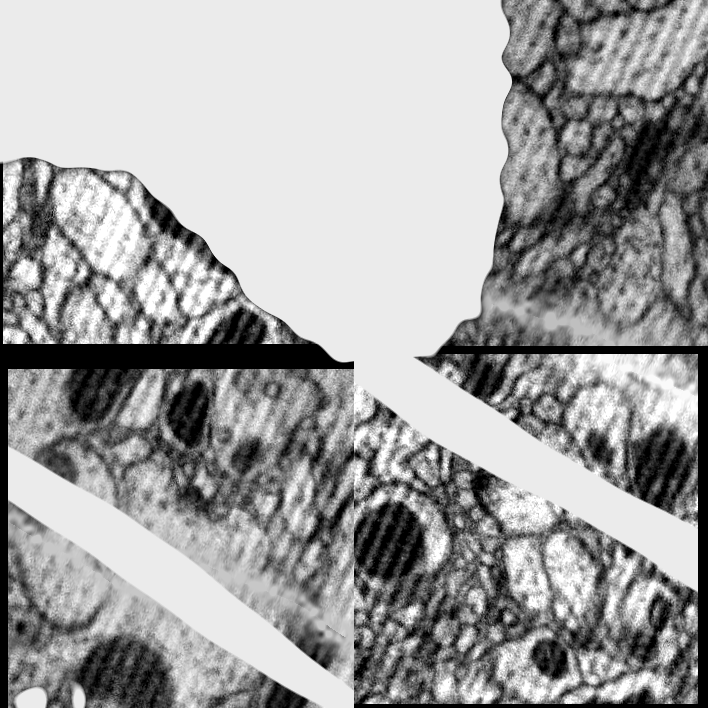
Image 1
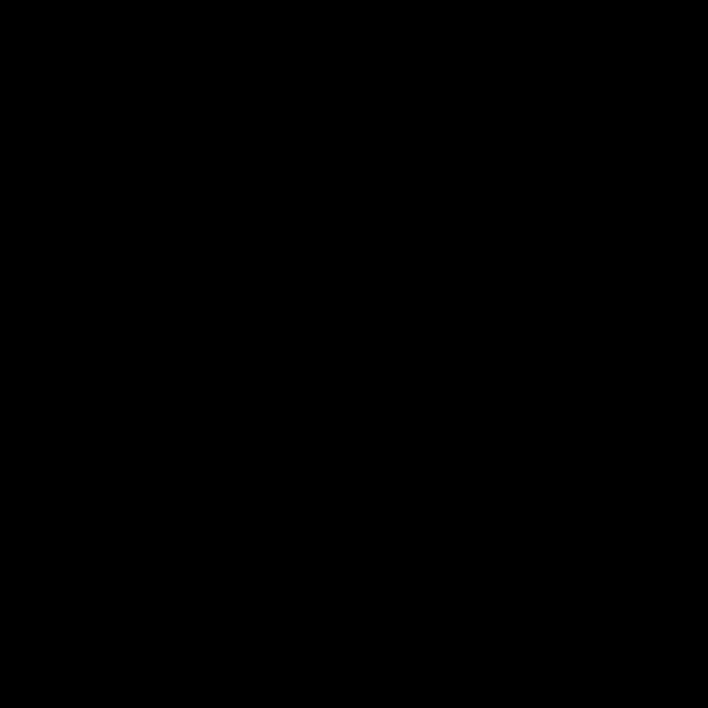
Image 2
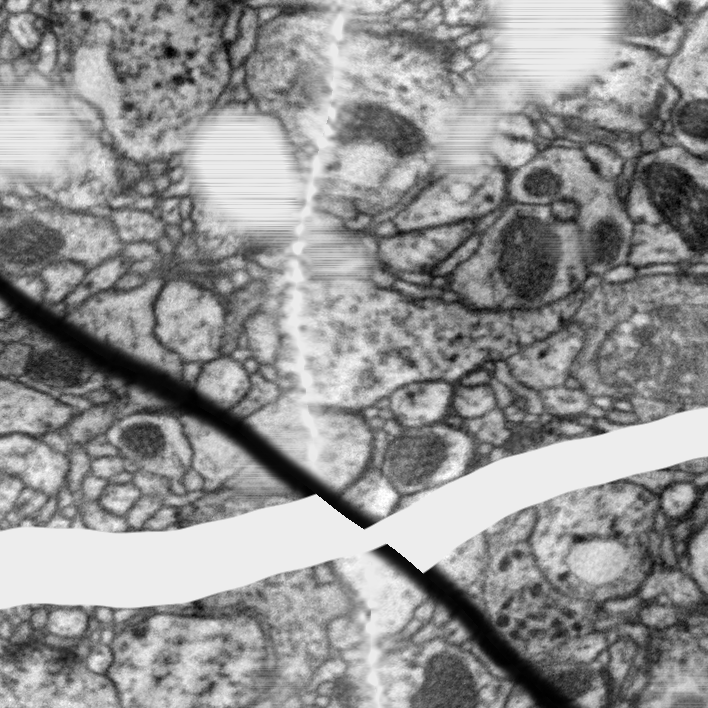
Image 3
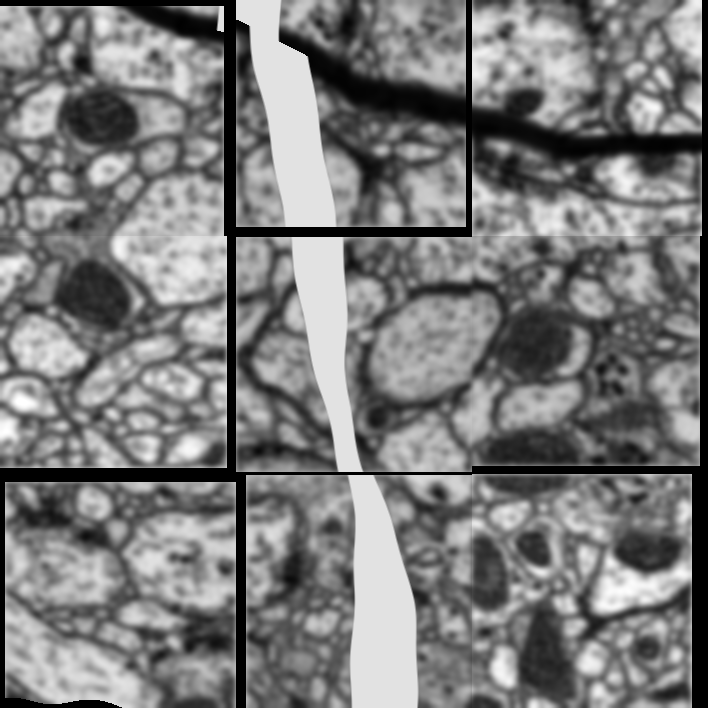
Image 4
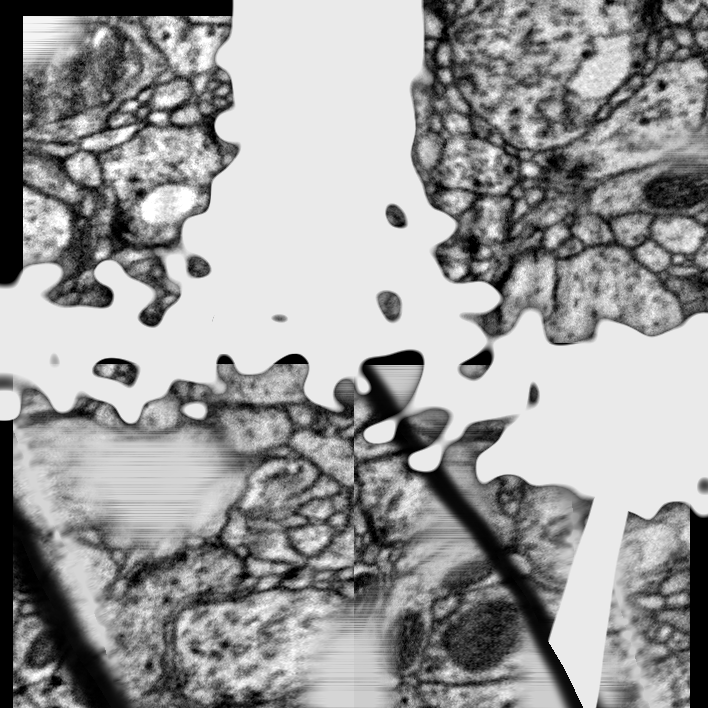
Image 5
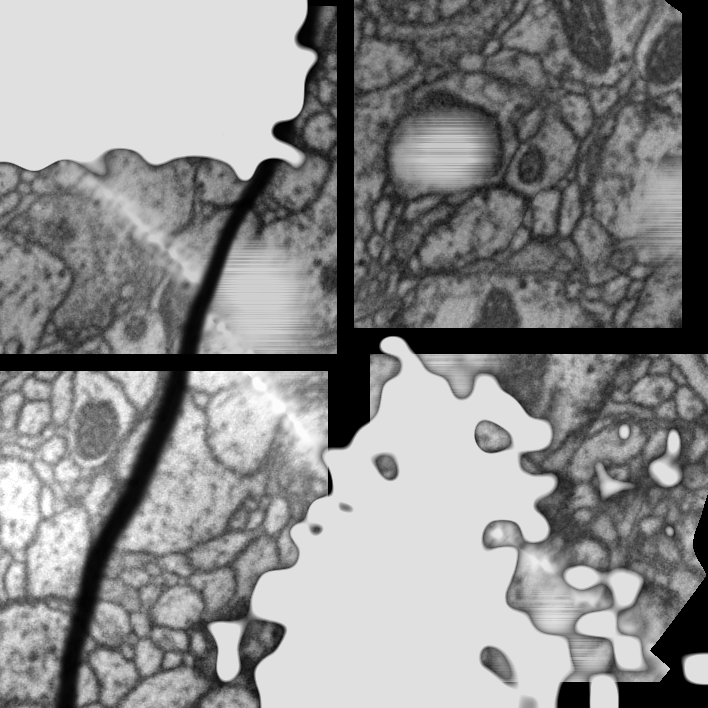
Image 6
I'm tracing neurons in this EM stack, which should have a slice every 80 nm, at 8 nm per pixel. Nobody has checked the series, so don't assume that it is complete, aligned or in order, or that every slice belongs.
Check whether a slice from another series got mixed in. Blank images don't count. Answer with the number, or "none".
1

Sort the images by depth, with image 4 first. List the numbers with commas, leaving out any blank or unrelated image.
4, 5, 3, 6

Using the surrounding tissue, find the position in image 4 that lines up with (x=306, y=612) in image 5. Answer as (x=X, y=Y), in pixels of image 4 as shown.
(x=160, y=535)

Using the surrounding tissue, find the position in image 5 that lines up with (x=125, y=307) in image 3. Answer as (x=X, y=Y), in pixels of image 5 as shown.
(x=582, y=270)

